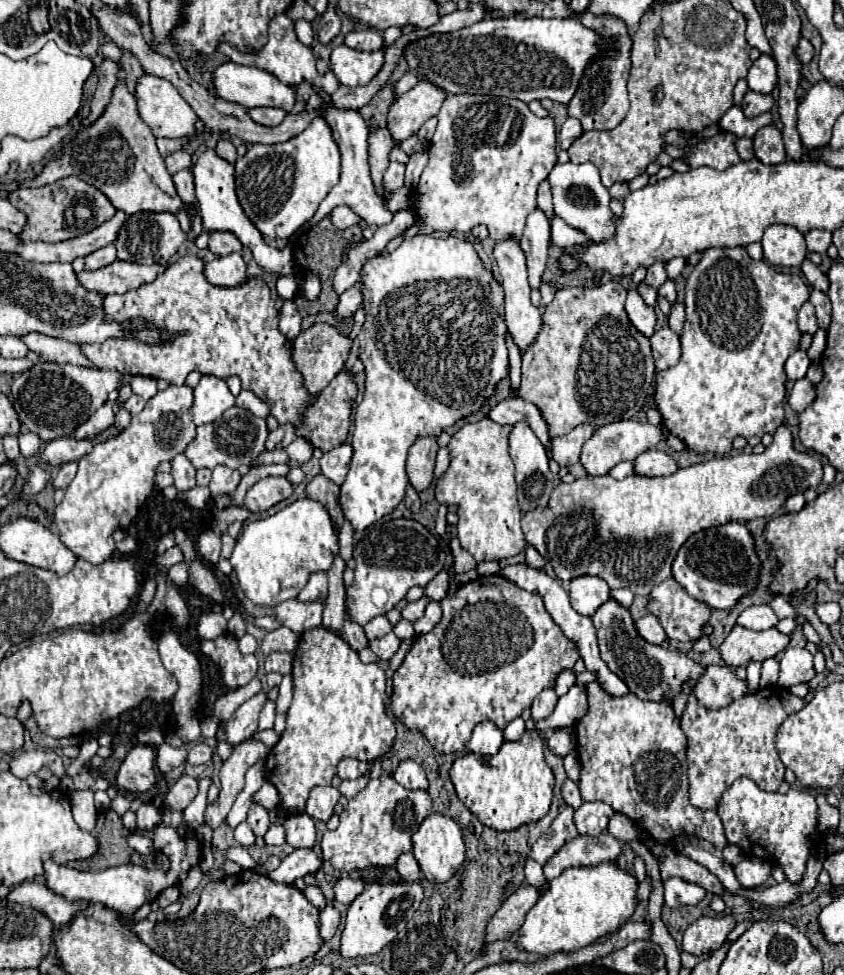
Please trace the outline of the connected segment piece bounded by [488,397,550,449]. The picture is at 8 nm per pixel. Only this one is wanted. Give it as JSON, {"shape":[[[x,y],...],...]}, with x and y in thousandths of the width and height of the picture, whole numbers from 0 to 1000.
{"shape":[[[604,407],[604,409],[595,409],[590,411],[583,419],[581,419],[581,430],[588,432],[588,434],[611,434],[616,430],[626,432],[628,438],[635,442],[637,450],[642,452],[642,455],[647,461],[652,458],[652,448],[649,446],[649,438],[637,422],[637,417],[630,417],[630,413],[616,409],[616,407]]]}

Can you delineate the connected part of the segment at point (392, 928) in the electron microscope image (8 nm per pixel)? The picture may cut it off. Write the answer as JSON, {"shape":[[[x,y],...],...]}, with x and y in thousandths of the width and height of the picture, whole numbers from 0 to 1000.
{"shape":[[[441,906],[415,926],[405,963],[403,963],[403,979],[408,984],[422,984],[422,982],[436,982],[436,979],[453,975],[469,961],[469,957],[476,955],[481,947],[488,943],[488,938],[498,930],[500,920],[502,920],[502,912],[498,906],[491,906],[491,908],[486,906],[472,906],[472,908]]]}

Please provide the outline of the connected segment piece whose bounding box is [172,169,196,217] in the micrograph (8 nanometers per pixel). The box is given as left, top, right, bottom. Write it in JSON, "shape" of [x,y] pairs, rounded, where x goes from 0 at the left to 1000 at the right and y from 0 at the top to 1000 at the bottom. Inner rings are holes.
{"shape":[[[225,173],[220,175],[211,175],[206,182],[206,190],[209,190],[209,198],[211,202],[218,206],[218,214],[225,223],[232,221],[232,202],[230,202],[230,188],[227,188],[227,177]]]}

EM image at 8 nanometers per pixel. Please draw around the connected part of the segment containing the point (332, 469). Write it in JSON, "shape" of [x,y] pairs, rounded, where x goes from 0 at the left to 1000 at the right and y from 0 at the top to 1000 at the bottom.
{"shape":[[[408,454],[389,465],[382,467],[379,471],[379,479],[382,479],[382,487],[389,489],[391,493],[396,493],[398,497],[405,497],[412,485],[412,477],[417,471],[417,456]]]}

